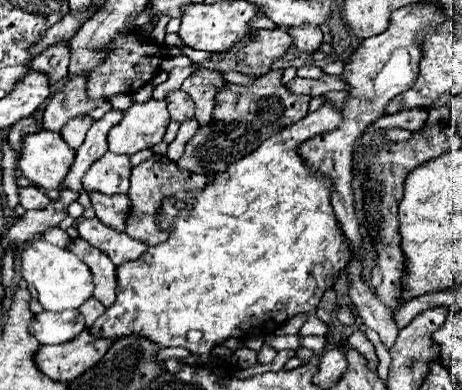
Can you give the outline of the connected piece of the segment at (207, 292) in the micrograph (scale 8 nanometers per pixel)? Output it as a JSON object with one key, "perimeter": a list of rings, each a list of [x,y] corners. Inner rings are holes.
{"perimeter":[[[324,103],[320,109],[316,109],[314,113],[308,113],[302,121],[278,131],[276,135],[268,137],[254,153],[250,153],[248,157],[242,157],[240,161],[228,165],[228,169],[220,175],[214,177],[212,183],[208,183],[204,189],[198,189],[198,191],[186,191],[186,193],[176,193],[174,197],[168,197],[162,201],[162,207],[158,209],[158,215],[156,215],[156,223],[162,231],[168,231],[168,239],[164,243],[158,243],[154,247],[148,247],[136,261],[128,261],[124,265],[118,265],[116,267],[116,301],[114,305],[110,305],[88,329],[90,333],[94,333],[96,337],[106,337],[106,339],[122,339],[122,337],[128,337],[128,335],[140,335],[140,337],[146,337],[150,339],[152,343],[156,343],[158,347],[184,347],[188,349],[192,355],[198,355],[198,365],[200,367],[206,367],[210,363],[210,351],[216,347],[216,345],[222,345],[226,339],[230,337],[236,337],[236,339],[244,339],[250,337],[250,335],[258,335],[260,337],[266,337],[270,335],[278,325],[282,325],[284,321],[288,321],[290,317],[298,315],[298,313],[304,313],[306,315],[306,321],[304,321],[304,327],[302,327],[302,335],[326,335],[328,333],[328,327],[320,321],[320,319],[314,319],[316,315],[316,307],[320,303],[320,299],[324,297],[324,293],[328,289],[332,289],[334,281],[338,279],[340,271],[346,269],[348,261],[350,261],[350,251],[348,251],[348,241],[340,229],[340,223],[338,219],[334,217],[332,209],[330,209],[330,183],[322,177],[318,177],[316,173],[310,173],[306,169],[306,163],[302,161],[302,157],[298,157],[296,153],[296,147],[300,145],[300,141],[306,141],[318,133],[324,133],[324,131],[330,131],[334,127],[340,125],[340,111],[334,109],[330,103]],[[182,201],[184,203],[184,209],[176,209],[174,205]]]}

